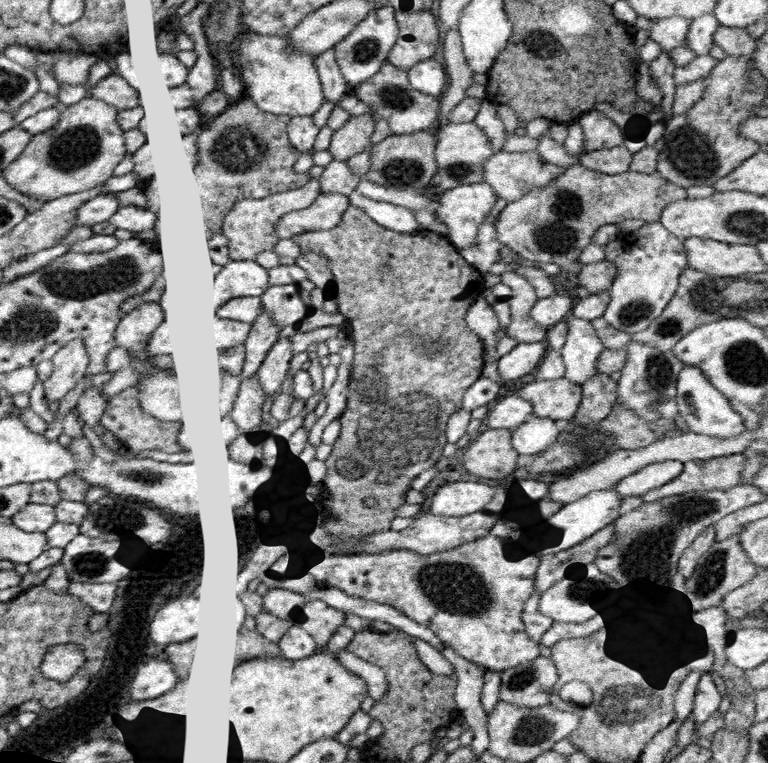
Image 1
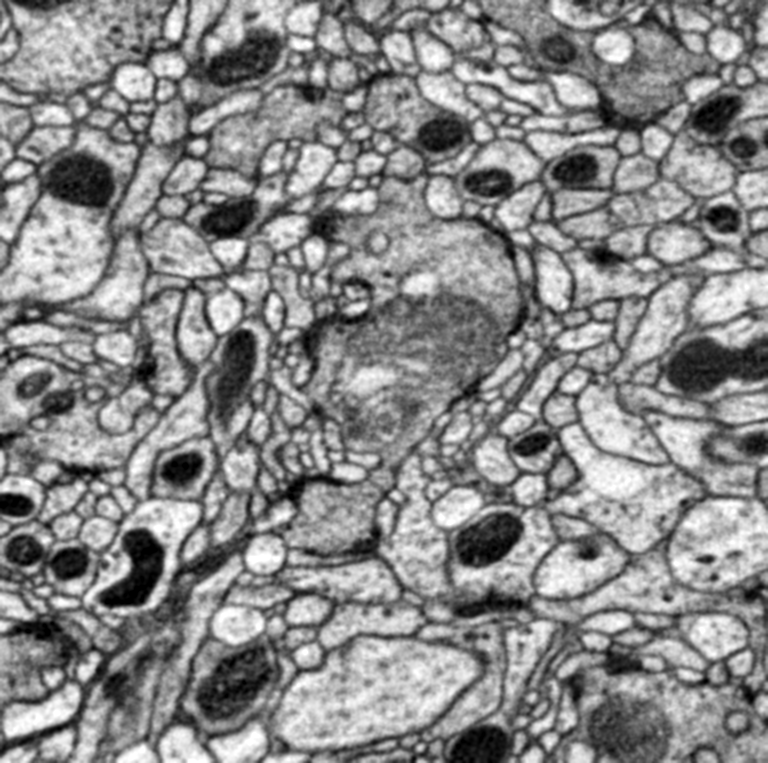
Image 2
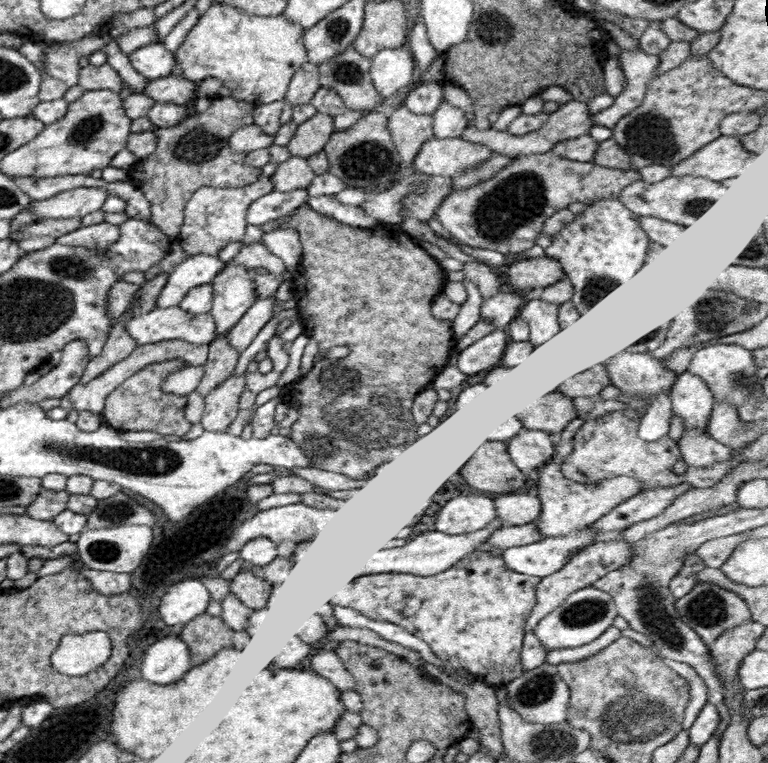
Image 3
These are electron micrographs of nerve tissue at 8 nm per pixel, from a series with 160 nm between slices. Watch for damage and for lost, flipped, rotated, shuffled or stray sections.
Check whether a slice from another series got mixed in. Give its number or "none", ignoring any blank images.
none

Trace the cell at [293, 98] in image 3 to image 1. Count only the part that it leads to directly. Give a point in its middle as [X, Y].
[335, 88]

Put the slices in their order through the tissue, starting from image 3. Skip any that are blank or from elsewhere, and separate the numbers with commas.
3, 1, 2

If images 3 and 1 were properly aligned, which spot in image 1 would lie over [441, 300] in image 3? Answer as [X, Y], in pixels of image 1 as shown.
[475, 309]

